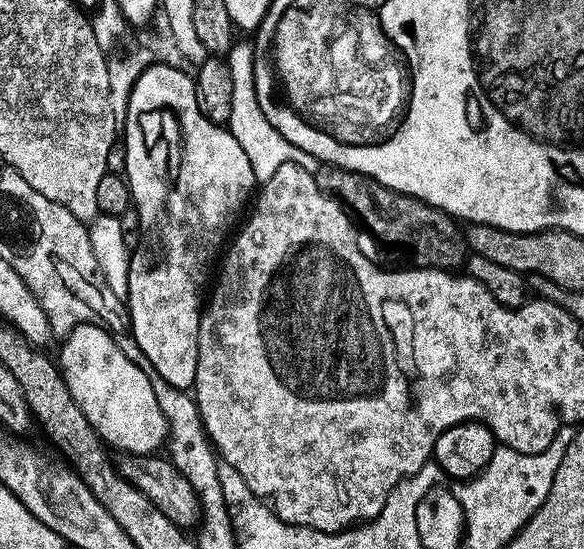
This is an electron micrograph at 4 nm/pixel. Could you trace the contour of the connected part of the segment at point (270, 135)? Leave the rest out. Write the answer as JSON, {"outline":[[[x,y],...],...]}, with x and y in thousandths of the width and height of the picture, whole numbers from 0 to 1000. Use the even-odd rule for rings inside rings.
{"outline":[[[411,73],[399,78],[392,98],[384,106],[384,113],[396,128],[397,175],[404,182],[414,182],[414,177],[421,171],[421,186],[409,184],[396,197],[396,211],[390,220],[394,244],[404,248],[411,270],[418,270],[418,279],[425,284],[426,297],[432,299],[437,326],[443,333],[452,333],[462,326],[467,315],[485,297],[507,297],[529,310],[531,315],[538,315],[548,301],[545,291],[536,282],[526,281],[522,271],[512,270],[512,266],[500,262],[486,248],[479,248],[479,240],[466,228],[462,217],[455,213],[450,188],[445,184],[440,155],[437,155],[437,107],[438,91],[435,84],[426,75],[411,77]],[[414,157],[428,158],[420,164]]]}

